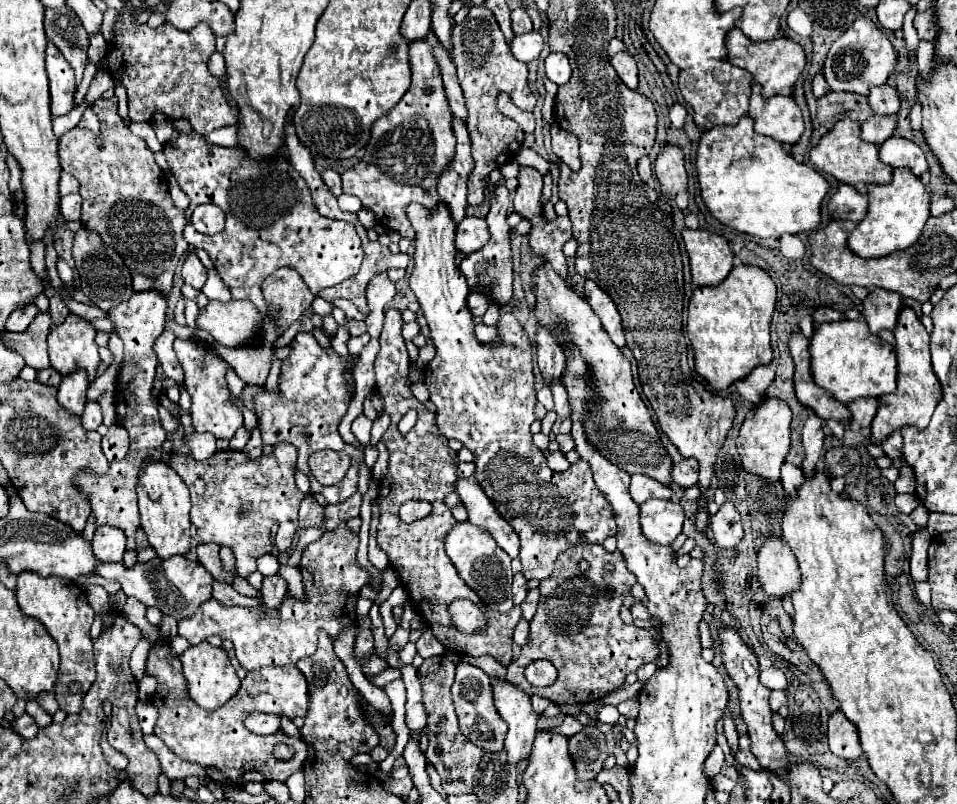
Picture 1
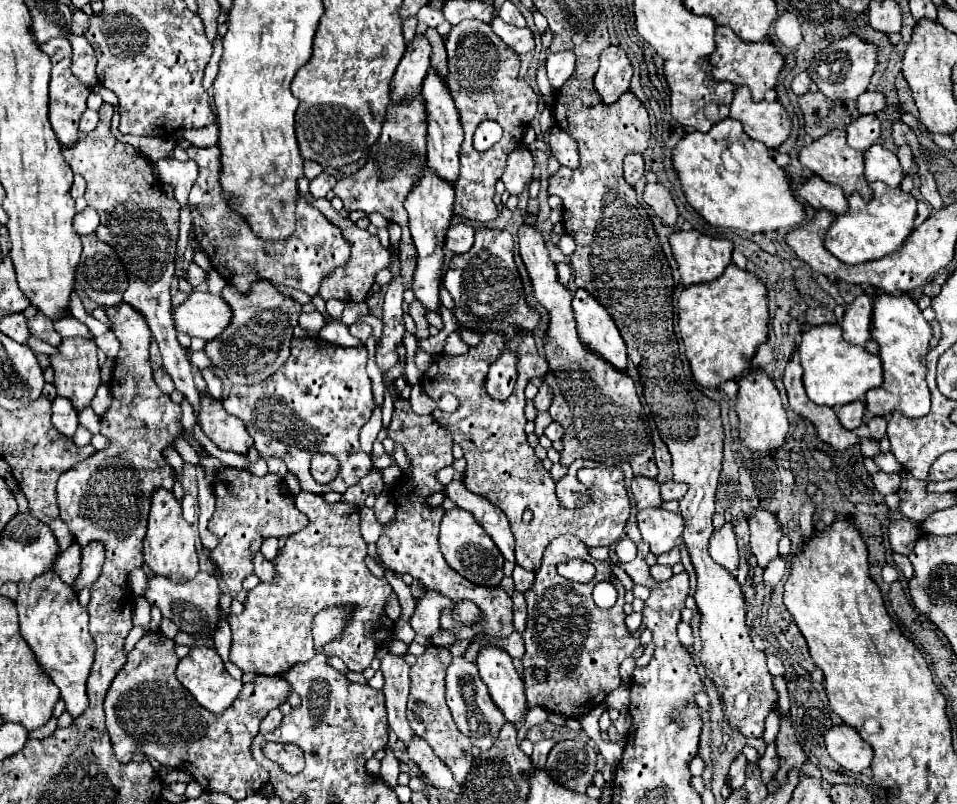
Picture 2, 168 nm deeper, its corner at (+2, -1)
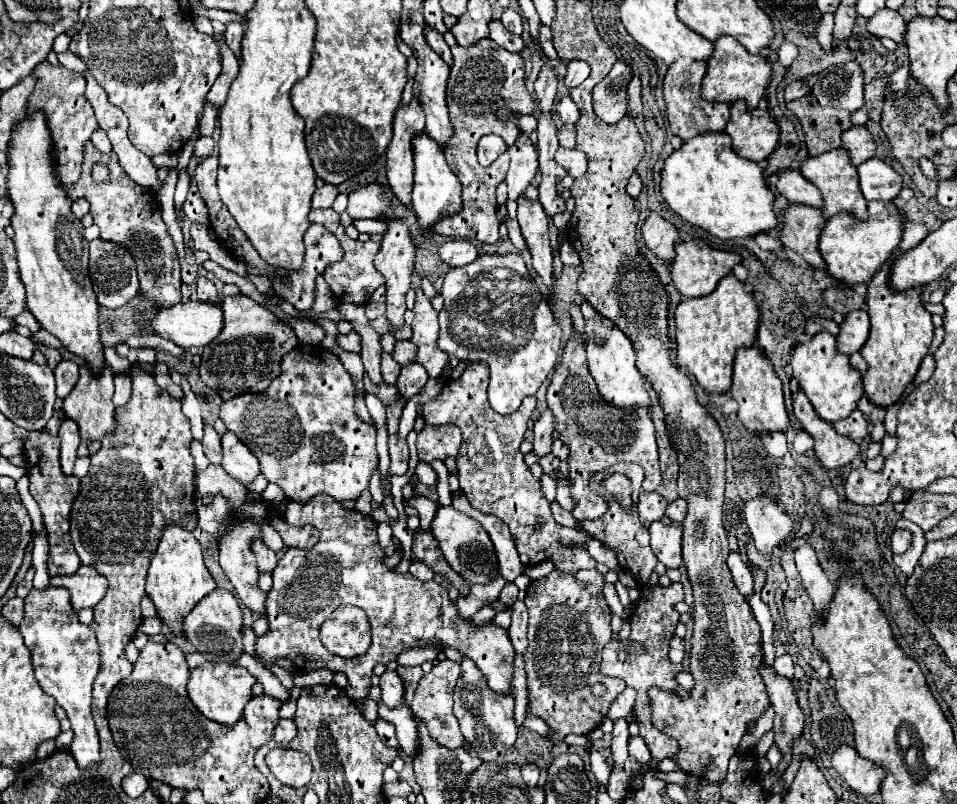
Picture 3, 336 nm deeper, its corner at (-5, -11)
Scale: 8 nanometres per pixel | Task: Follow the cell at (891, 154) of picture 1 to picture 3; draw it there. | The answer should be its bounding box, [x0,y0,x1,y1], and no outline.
[857,158,903,202]

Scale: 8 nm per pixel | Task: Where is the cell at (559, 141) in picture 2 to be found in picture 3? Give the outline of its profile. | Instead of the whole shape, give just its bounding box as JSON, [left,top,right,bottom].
[555,148,587,178]

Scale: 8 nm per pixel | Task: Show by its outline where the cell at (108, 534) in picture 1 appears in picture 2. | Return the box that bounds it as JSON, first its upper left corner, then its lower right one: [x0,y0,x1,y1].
[72,542,104,592]

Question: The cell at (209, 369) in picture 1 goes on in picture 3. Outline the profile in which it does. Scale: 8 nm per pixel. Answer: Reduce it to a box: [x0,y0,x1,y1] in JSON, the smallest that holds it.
[221,430,259,486]

